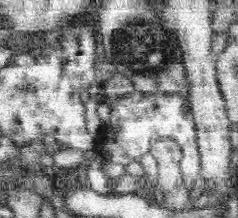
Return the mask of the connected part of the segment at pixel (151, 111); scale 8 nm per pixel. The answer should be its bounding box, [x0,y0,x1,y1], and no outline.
[94,90,202,191]

